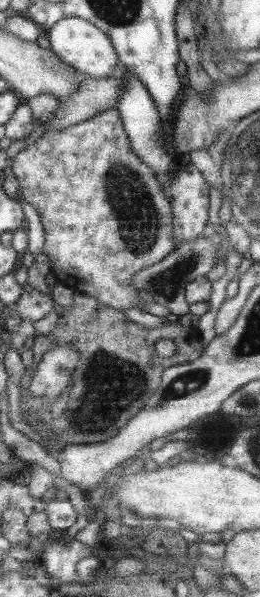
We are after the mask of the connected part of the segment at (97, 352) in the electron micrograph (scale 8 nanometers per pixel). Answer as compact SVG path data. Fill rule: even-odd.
M77 293L74 294L74 303L71 303L69 308L63 307L62 316L56 321L56 327L47 335L34 334L32 342L30 351L32 352L34 365L37 365L44 351L49 346L71 345L73 347L75 345L77 347L77 356L79 356L73 374L70 376L71 381L69 382L72 385L67 390L68 396L65 403L65 411L60 417L53 419L51 414L49 414L50 406L55 403L55 400L53 402L45 402L45 400L31 396L22 401L19 399L19 411L22 412L21 419L25 420L27 425L30 425L31 422L28 416L34 417L39 422L39 428L37 430L33 428L33 430L41 440L46 441L44 450L52 457L56 457L56 453L61 452L67 443L73 445L87 443L89 445L97 443L97 441L103 441L103 439L109 439L117 431L117 427L128 423L129 419L132 419L141 408L145 407L145 403L151 398L153 391L157 388L161 373L167 367L190 363L203 352L198 334L195 331L190 333L178 323L171 325L165 322L164 325L156 328L146 328L125 318L123 310L112 309L100 304L95 298ZM165 337L175 343L176 354L169 358L157 358L154 353L154 343L159 338ZM28 409L32 409L35 415L25 415L24 412L27 412Z

